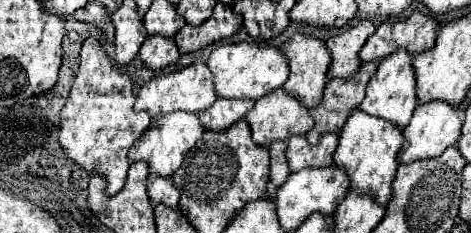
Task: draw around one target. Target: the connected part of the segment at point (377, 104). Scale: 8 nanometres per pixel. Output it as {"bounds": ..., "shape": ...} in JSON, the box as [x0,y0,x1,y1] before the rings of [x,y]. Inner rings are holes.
{"bounds":[360,47,418,127],"shape":[[[400,47],[400,49],[396,49],[396,53],[382,59],[382,63],[378,65],[378,71],[368,81],[366,99],[360,103],[362,111],[366,111],[374,117],[382,117],[382,119],[388,119],[392,123],[398,123],[398,127],[408,125],[408,121],[410,121],[410,117],[418,105],[416,75],[414,75],[414,67],[412,67],[412,57],[414,55],[410,55],[410,51]]]}

